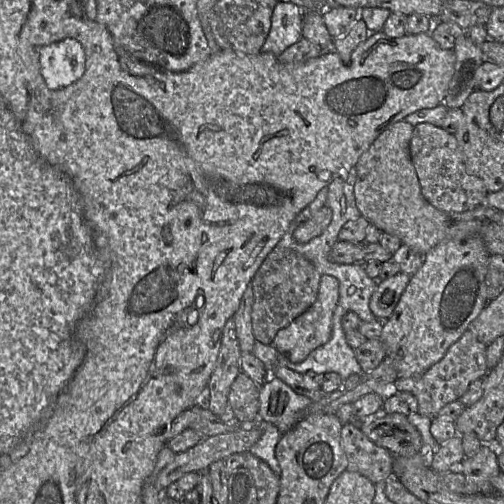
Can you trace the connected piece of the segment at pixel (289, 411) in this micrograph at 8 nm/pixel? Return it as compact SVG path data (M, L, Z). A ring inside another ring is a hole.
M270 376L260 387L258 417L285 434L304 417L312 404L279 378Z

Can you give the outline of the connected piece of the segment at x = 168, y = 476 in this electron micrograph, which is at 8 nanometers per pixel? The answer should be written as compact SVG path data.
M254 421L243 422L235 431L218 434L203 439L194 447L185 452L177 453L171 463L162 469L157 476L155 486L160 489L167 489L174 481L190 472L206 472L209 466L217 460L225 460L234 453L245 453L260 439L262 431Z

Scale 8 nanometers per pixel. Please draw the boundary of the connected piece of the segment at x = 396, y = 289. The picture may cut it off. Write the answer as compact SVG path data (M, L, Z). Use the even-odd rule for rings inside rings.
M400 271L396 275L378 282L369 301L369 308L378 320L386 320L391 316L410 277Z

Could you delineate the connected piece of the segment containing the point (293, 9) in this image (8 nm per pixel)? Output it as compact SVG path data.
M277 2L271 16L271 28L262 53L278 57L302 38L303 9L291 2Z

